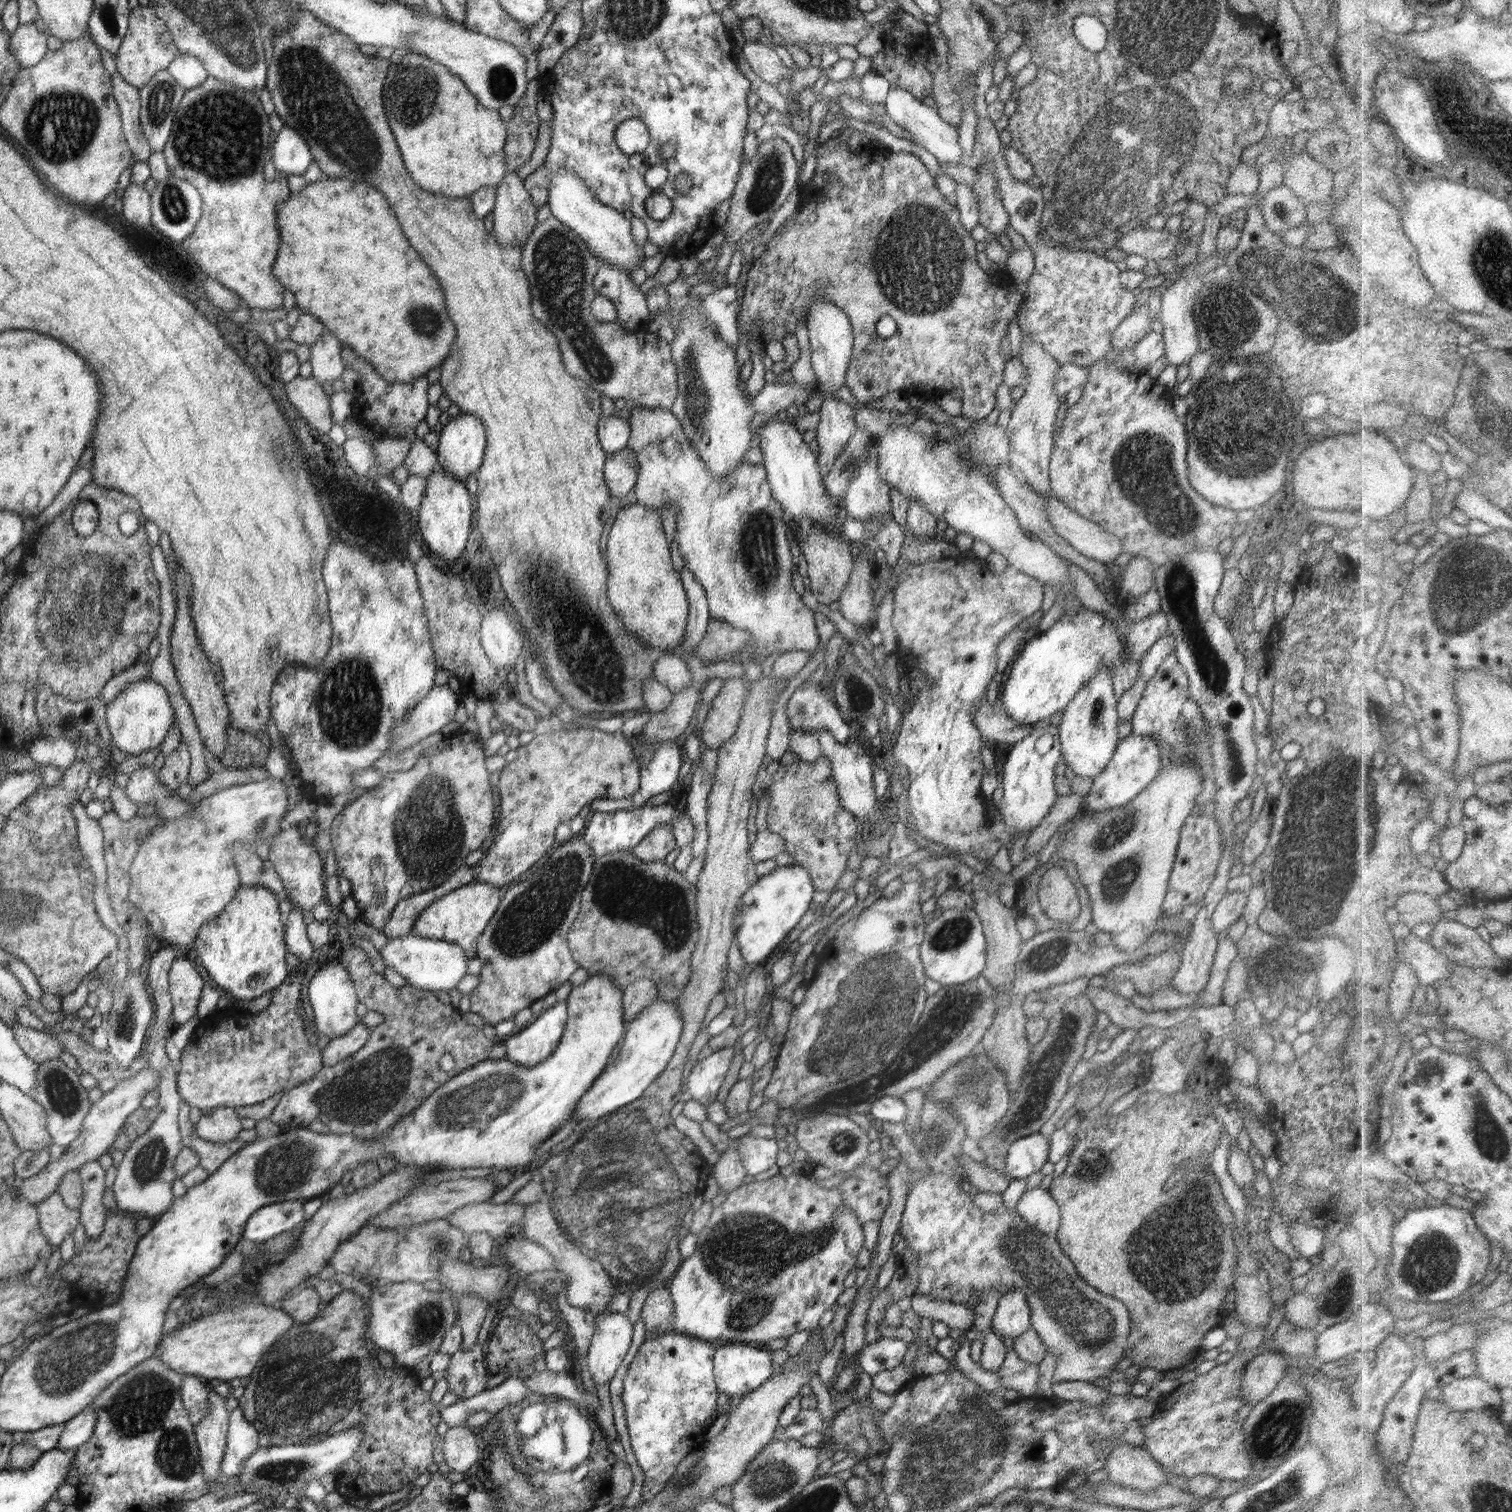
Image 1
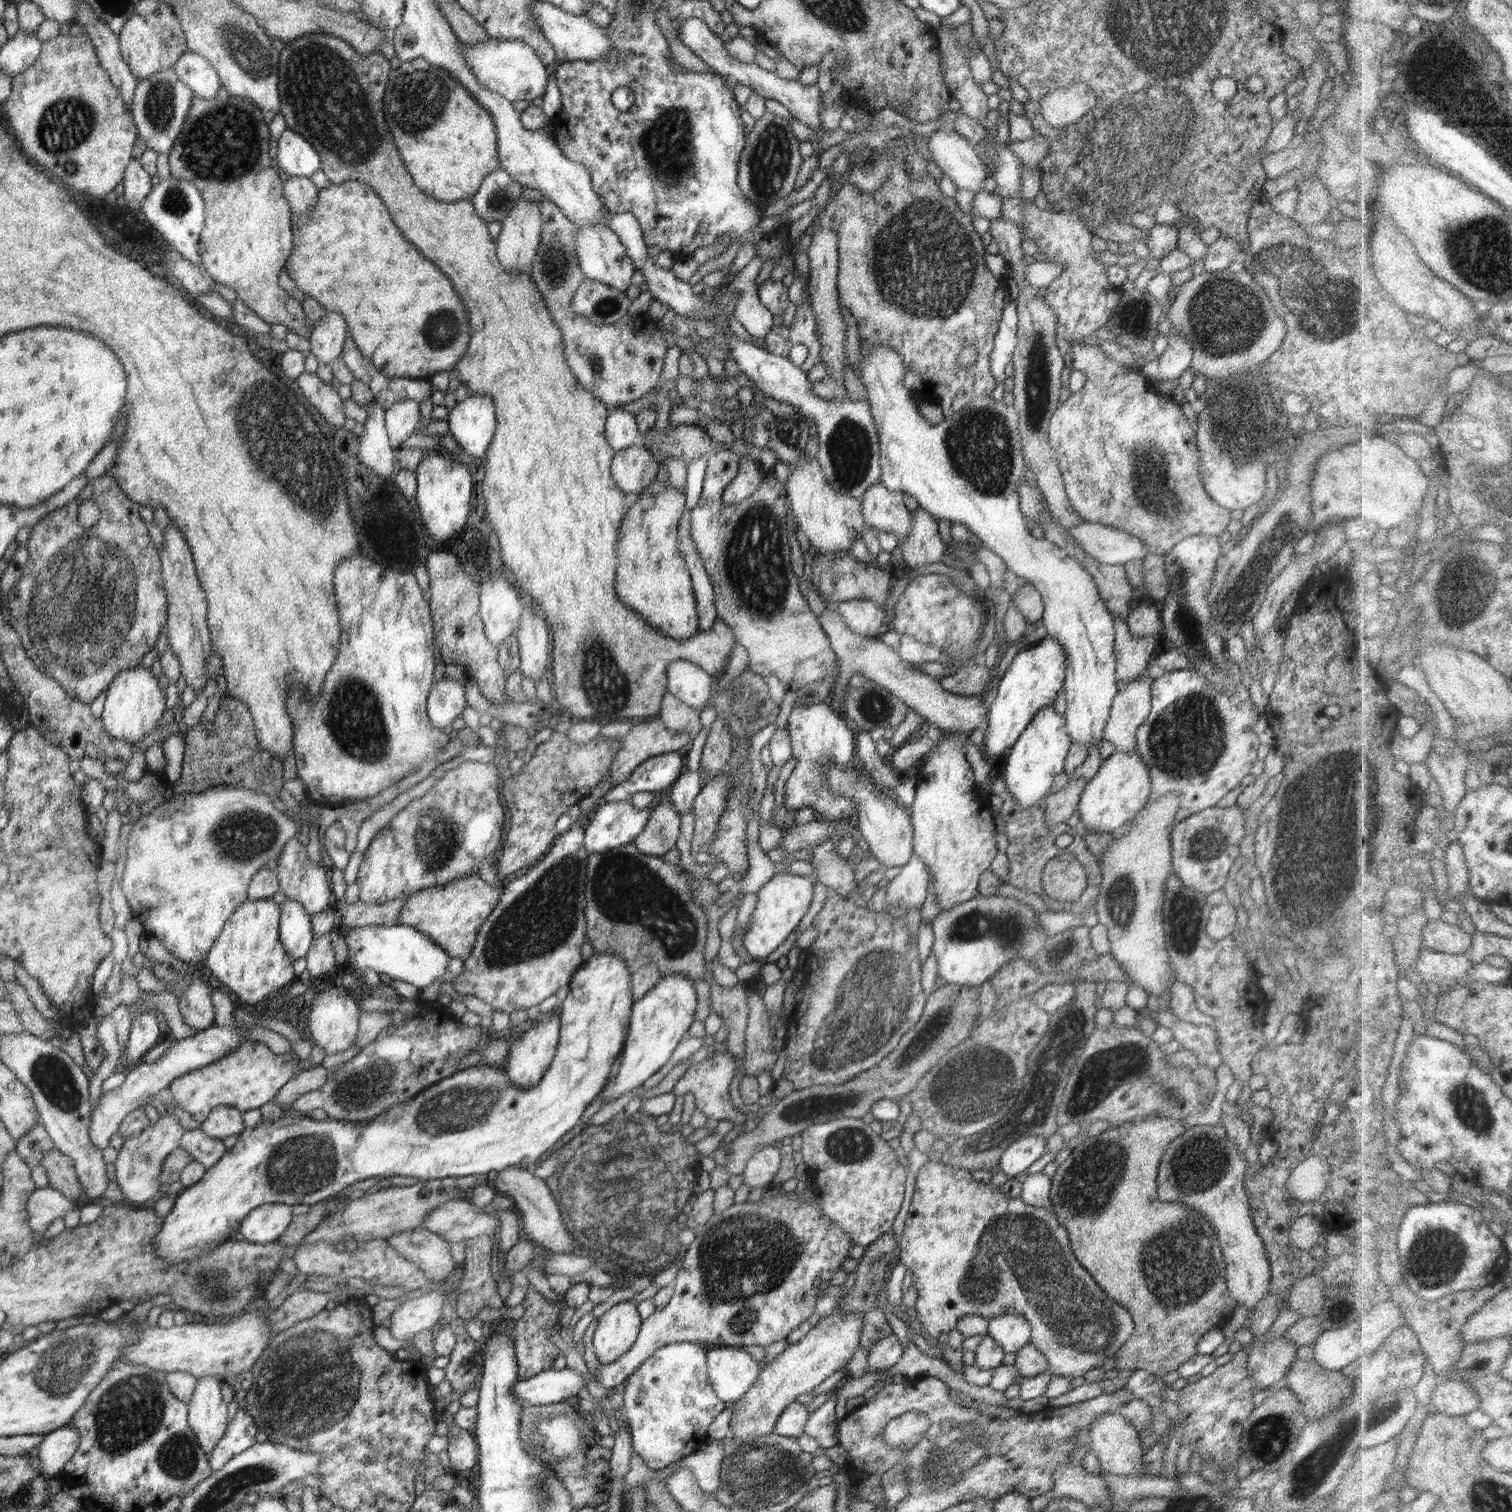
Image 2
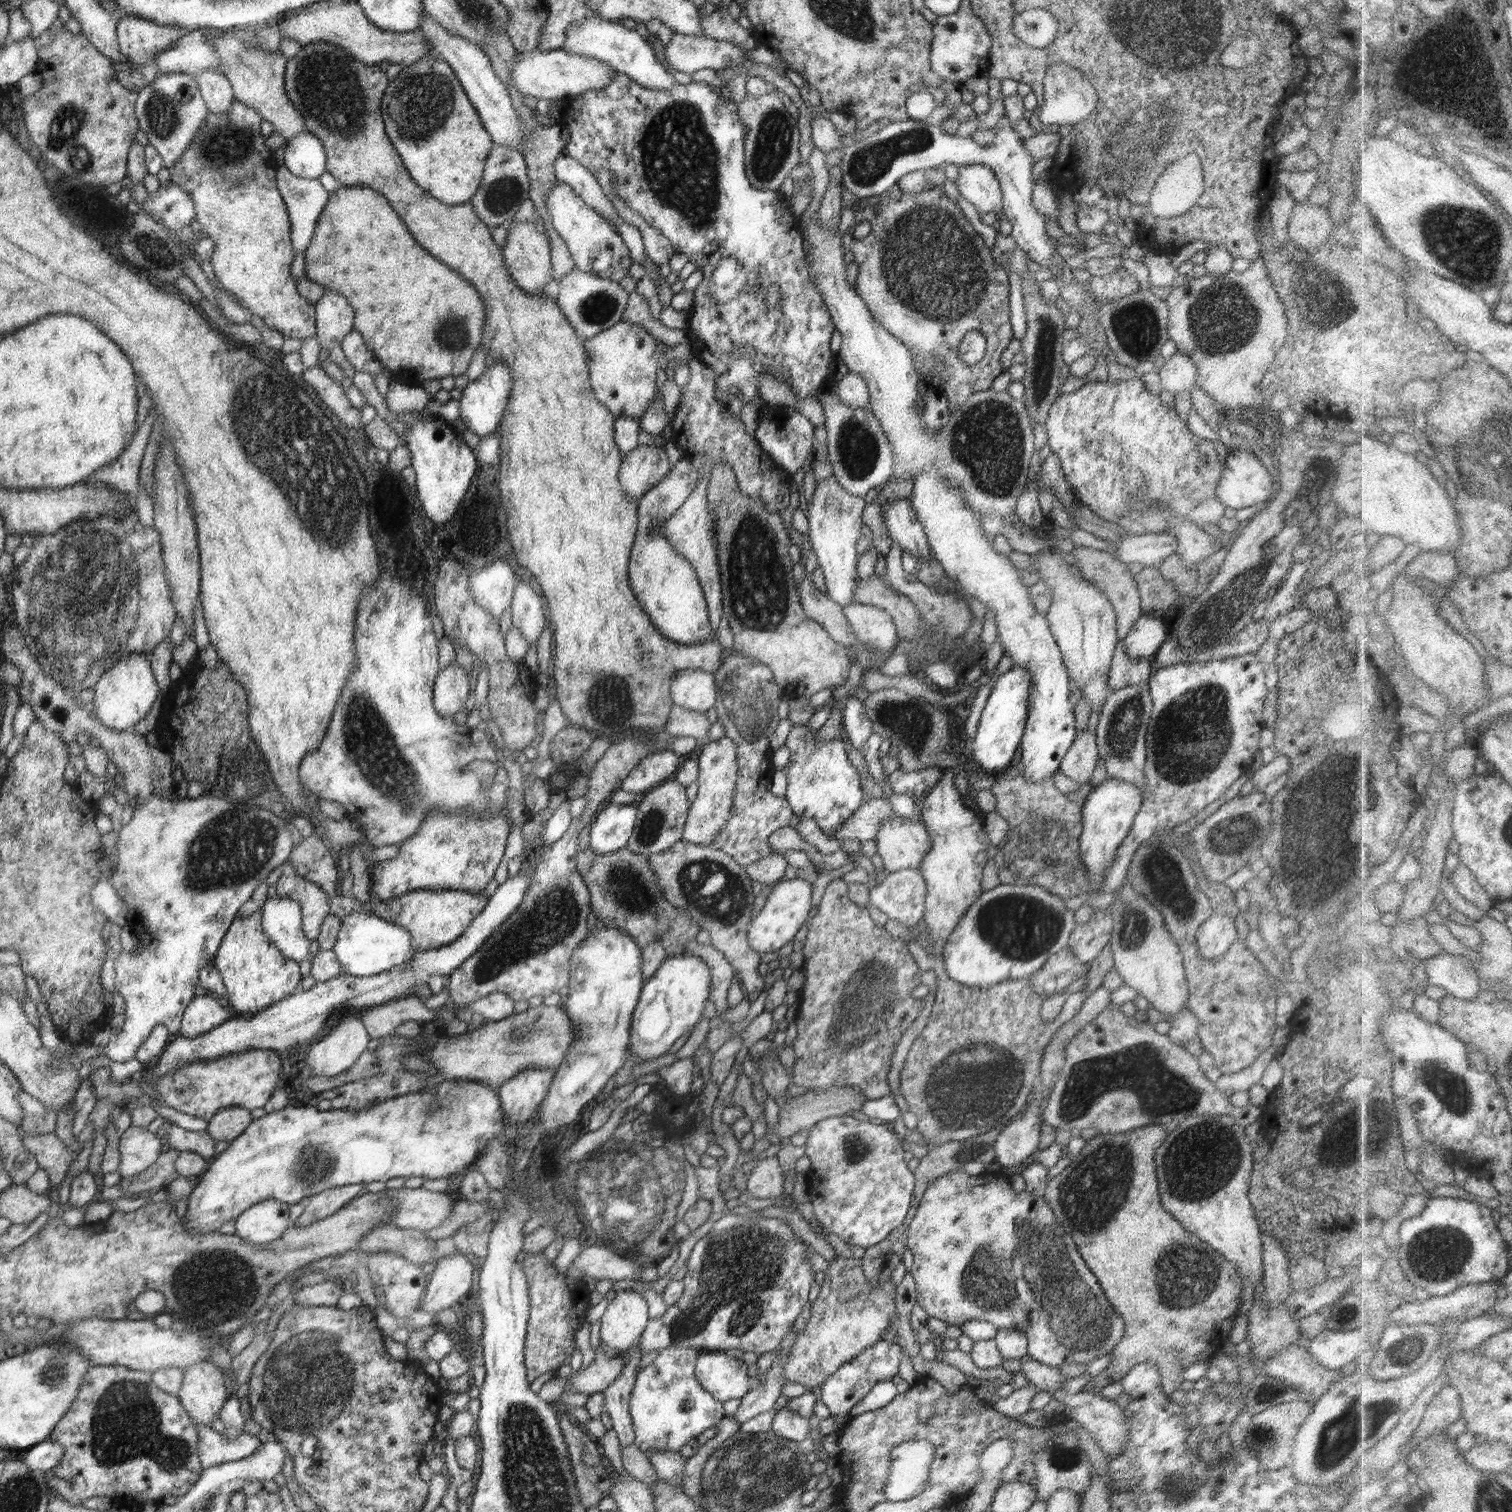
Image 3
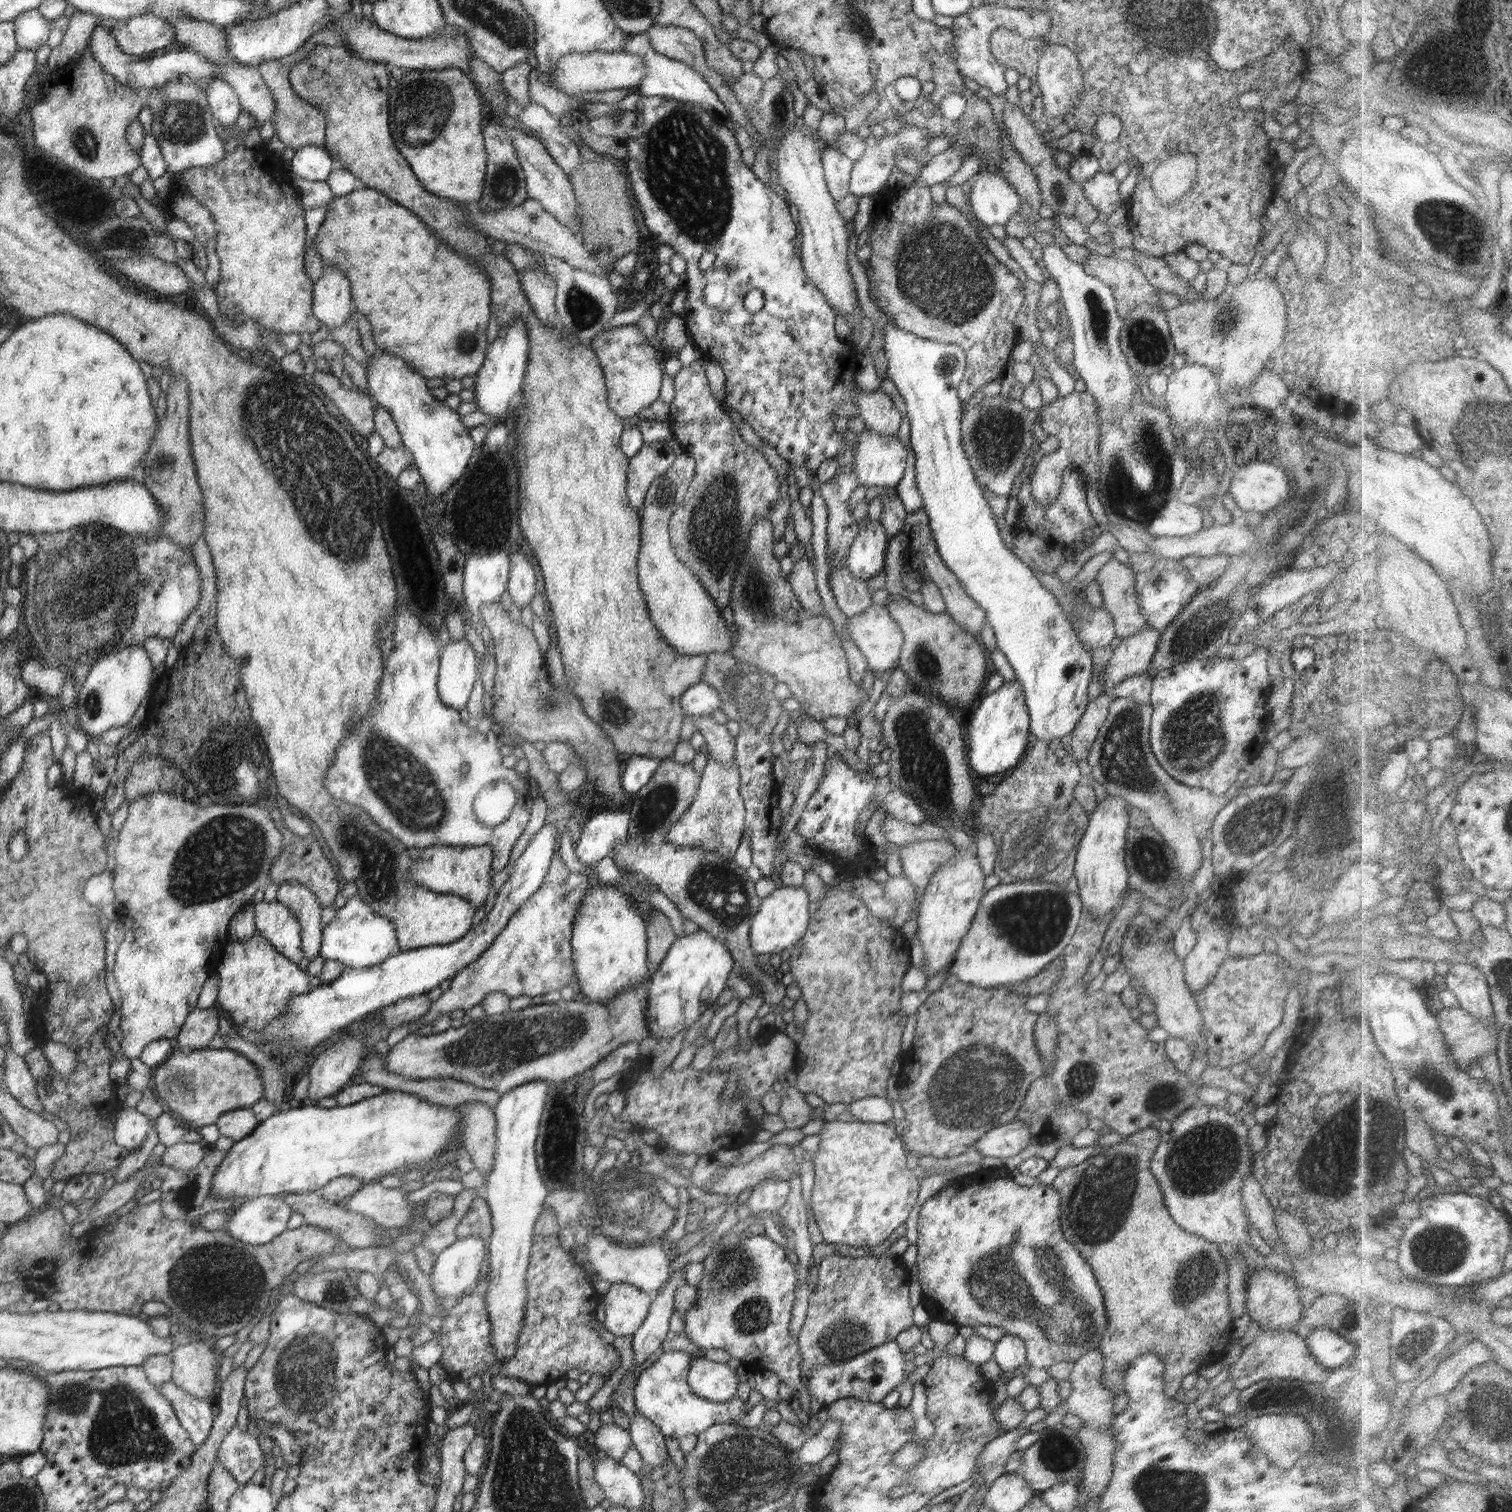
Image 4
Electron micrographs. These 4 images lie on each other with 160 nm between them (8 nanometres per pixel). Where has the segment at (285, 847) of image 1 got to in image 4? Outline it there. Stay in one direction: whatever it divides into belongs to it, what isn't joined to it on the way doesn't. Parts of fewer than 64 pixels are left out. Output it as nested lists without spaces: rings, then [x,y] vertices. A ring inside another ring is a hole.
[[[286,882],[279,884],[275,899],[282,904],[289,905],[301,923],[301,939],[305,949],[305,957],[314,960],[320,953],[322,942],[322,912],[321,901],[317,895],[300,882]]]

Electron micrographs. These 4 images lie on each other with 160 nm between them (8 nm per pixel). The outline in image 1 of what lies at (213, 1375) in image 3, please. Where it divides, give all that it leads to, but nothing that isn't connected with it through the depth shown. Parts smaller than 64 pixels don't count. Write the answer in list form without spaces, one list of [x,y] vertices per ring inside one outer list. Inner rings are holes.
[[[216,1391],[208,1393],[210,1408],[202,1422],[197,1422],[193,1433],[200,1448],[201,1464],[204,1467],[205,1481],[215,1482],[222,1474],[221,1463],[224,1462],[226,1450],[226,1432],[228,1428],[228,1410],[226,1399]]]

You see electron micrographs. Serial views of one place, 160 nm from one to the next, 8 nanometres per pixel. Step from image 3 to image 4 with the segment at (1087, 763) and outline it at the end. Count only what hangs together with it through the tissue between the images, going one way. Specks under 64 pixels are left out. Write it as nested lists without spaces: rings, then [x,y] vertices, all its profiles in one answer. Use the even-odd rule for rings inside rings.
[[[1101,694],[1087,704],[1084,714],[1072,732],[1061,740],[1064,749],[1073,759],[1087,759],[1090,748],[1098,736],[1101,726],[1106,722],[1109,704],[1113,701],[1108,695]]]

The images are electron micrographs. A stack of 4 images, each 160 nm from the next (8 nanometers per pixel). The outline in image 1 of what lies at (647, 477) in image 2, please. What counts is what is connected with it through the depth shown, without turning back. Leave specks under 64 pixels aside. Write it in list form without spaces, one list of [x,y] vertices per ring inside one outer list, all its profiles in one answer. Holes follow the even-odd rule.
[[[630,449],[607,453],[603,475],[611,496],[624,499],[635,487],[638,469],[636,455]]]

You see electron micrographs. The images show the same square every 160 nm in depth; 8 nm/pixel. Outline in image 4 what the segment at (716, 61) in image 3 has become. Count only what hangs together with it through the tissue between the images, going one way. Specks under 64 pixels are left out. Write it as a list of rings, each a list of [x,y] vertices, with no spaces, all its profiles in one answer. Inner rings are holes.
[[[652,26],[647,28],[652,48],[666,58],[685,62],[686,66],[704,74],[705,46],[695,32],[679,26]]]

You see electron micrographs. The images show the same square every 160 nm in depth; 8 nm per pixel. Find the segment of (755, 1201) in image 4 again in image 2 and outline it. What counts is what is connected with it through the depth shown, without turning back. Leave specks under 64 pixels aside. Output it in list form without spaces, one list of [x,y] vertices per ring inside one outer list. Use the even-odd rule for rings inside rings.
[[[774,1145],[766,1146],[756,1152],[743,1170],[744,1184],[754,1187],[768,1187],[776,1178],[781,1166],[782,1154]]]

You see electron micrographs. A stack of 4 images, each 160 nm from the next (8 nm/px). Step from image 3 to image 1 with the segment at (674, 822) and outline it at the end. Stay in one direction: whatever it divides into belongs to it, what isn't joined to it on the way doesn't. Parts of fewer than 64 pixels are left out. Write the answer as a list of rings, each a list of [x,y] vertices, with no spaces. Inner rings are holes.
[[[659,824],[631,849],[631,853],[642,862],[665,860],[676,847],[672,831],[672,824]]]

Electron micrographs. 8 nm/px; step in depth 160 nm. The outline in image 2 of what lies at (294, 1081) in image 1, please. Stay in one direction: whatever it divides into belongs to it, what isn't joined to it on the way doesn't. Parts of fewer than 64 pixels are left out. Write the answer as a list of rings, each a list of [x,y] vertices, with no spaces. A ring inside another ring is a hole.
[[[246,1039],[238,1050],[174,1079],[169,1089],[174,1095],[173,1102],[200,1123],[210,1116],[212,1108],[220,1105],[231,1106],[242,1112],[260,1109],[273,1101],[280,1088],[294,1078],[297,1070],[312,1068],[308,1059],[296,1059],[294,1062],[293,1059],[297,1057],[295,1052],[274,1054],[264,1043]]]

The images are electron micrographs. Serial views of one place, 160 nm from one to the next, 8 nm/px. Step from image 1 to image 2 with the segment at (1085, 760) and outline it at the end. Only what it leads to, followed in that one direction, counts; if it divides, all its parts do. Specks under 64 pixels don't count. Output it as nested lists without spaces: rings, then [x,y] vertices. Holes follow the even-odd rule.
[[[860,340],[860,352],[862,357],[860,357],[860,375],[858,378],[861,380],[862,384],[866,387],[866,392],[868,392],[868,402],[870,403],[870,412],[872,414],[873,421],[875,422],[877,433],[879,436],[879,455],[880,455],[880,466],[881,466],[881,477],[879,482],[884,485],[890,492],[902,492],[904,494],[910,494],[914,496],[918,501],[919,507],[923,508],[928,514],[931,514],[935,519],[939,520],[948,520],[951,524],[963,524],[968,527],[970,532],[973,532],[979,542],[988,550],[995,552],[1006,564],[1009,571],[1013,574],[1023,578],[1030,584],[1033,584],[1042,595],[1044,599],[1044,612],[1043,620],[1041,620],[1040,625],[1044,626],[1048,631],[1048,637],[1052,640],[1056,640],[1058,644],[1062,644],[1064,648],[1064,656],[1066,656],[1066,673],[1064,673],[1064,683],[1062,683],[1062,692],[1064,692],[1064,698],[1066,698],[1067,709],[1064,713],[1065,729],[1070,736],[1072,743],[1082,745],[1086,747],[1088,751],[1092,747],[1096,747],[1102,742],[1103,732],[1107,725],[1107,716],[1109,715],[1111,704],[1113,703],[1114,697],[1118,694],[1117,688],[1117,677],[1116,677],[1116,660],[1115,660],[1115,651],[1114,651],[1114,642],[1115,642],[1115,629],[1114,629],[1114,616],[1108,607],[1104,605],[1104,601],[1099,595],[1095,578],[1089,573],[1086,572],[1086,569],[1075,559],[1072,558],[1065,550],[1058,548],[1056,544],[1050,542],[1046,539],[1036,538],[1026,527],[1027,518],[1020,512],[1019,509],[1019,500],[1018,500],[1018,491],[1017,486],[1020,483],[1021,478],[1023,478],[1024,473],[1024,457],[1022,452],[1022,441],[1021,434],[1019,431],[1019,421],[1018,421],[1018,411],[1014,409],[1014,406],[1007,406],[1007,404],[1002,401],[996,401],[991,396],[981,396],[980,398],[975,398],[972,402],[969,402],[964,409],[958,410],[950,419],[946,420],[943,424],[934,427],[933,424],[930,424],[925,419],[922,419],[922,415],[918,410],[918,406],[913,403],[912,397],[914,396],[910,390],[908,390],[903,385],[903,362],[902,357],[889,346],[884,346],[883,344],[877,344],[877,346],[863,346]]]

